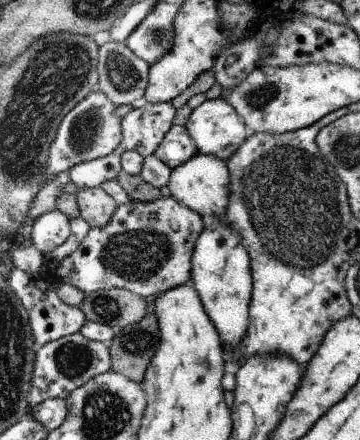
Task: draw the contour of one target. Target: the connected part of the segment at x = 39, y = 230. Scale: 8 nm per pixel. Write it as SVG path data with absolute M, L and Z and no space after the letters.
M59 209L45 212L34 221L31 239L32 245L44 255L64 244L72 234L72 222Z

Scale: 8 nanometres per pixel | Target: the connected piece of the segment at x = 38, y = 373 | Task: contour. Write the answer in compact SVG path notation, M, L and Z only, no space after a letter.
M81 332L47 342L38 349L34 363L30 402L34 406L46 399L68 400L74 390L88 383L90 379L108 372L110 368L112 368L112 349L100 341L92 341L82 336Z

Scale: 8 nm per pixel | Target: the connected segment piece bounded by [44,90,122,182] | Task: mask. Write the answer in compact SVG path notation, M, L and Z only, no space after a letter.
M96 90L85 96L85 99L65 116L50 148L48 164L44 166L44 178L48 178L48 182L59 172L70 170L76 164L108 156L120 144L122 117L114 114L115 108L116 106L104 92Z

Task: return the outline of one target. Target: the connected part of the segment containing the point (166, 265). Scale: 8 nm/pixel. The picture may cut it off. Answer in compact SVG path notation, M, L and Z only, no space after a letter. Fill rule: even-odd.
M172 195L160 197L154 202L138 202L130 199L128 204L117 206L110 222L106 226L88 230L80 246L66 256L52 273L53 282L68 283L79 288L86 295L100 290L122 289L135 292L138 296L151 301L164 295L166 291L188 283L192 279L193 254L197 240L201 236L205 218L194 209L178 204Z

